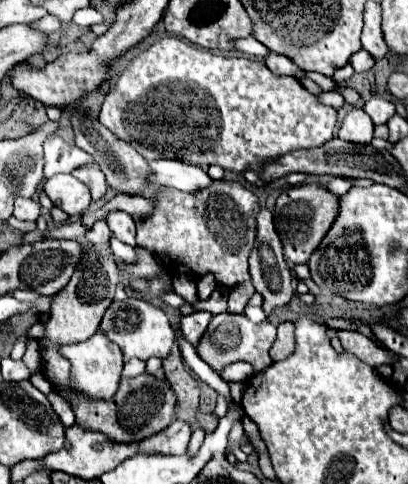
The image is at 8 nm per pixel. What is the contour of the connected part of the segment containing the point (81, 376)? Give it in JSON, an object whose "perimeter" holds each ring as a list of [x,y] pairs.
{"perimeter":[[[96,332],[86,342],[78,342],[78,344],[70,344],[70,346],[58,346],[58,352],[62,356],[66,356],[70,362],[68,388],[74,394],[78,394],[82,398],[90,398],[90,400],[110,400],[116,394],[118,382],[120,382],[120,372],[122,372],[122,354],[120,354],[118,346],[114,346],[114,342],[110,342],[104,334]]]}

